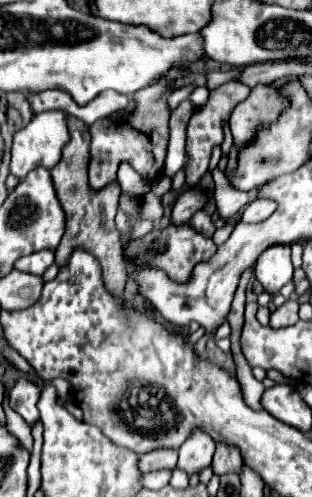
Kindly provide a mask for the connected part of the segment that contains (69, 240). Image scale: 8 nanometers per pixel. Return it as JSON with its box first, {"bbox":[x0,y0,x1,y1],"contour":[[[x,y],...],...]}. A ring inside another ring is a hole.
{"bbox":[50,125,126,299],"contour":[[[68,125],[70,129],[70,141],[62,149],[60,163],[50,171],[54,189],[58,195],[58,201],[66,213],[66,233],[62,237],[62,243],[56,249],[56,263],[62,267],[66,265],[70,253],[76,247],[86,249],[92,253],[104,271],[104,283],[106,289],[124,299],[124,287],[126,287],[126,257],[124,257],[124,243],[122,237],[114,225],[114,217],[118,211],[118,197],[120,197],[120,185],[118,181],[112,181],[112,185],[106,185],[106,189],[92,189],[88,185],[88,125]]]}

